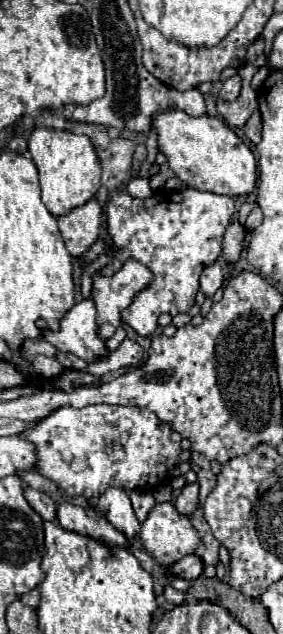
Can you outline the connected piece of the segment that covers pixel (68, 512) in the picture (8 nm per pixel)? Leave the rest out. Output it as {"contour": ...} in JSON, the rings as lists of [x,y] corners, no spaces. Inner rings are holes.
{"contour":[[[60,503],[56,509],[56,519],[58,519],[60,527],[64,527],[64,529],[100,539],[112,547],[126,547],[128,545],[128,539],[120,531],[116,531],[104,519],[104,515],[100,515],[100,511],[96,511],[92,507],[84,509],[84,507],[78,507],[72,503]]]}

